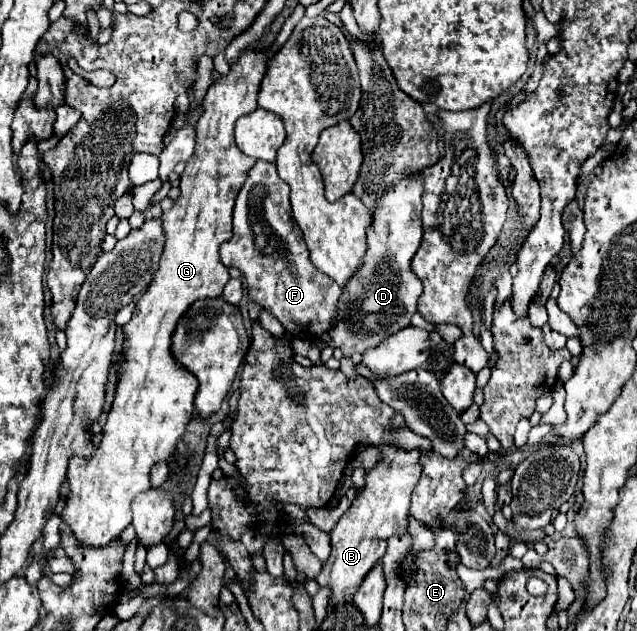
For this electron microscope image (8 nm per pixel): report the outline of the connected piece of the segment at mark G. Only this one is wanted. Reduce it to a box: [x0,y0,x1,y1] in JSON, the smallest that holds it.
[61,48,267,548]

